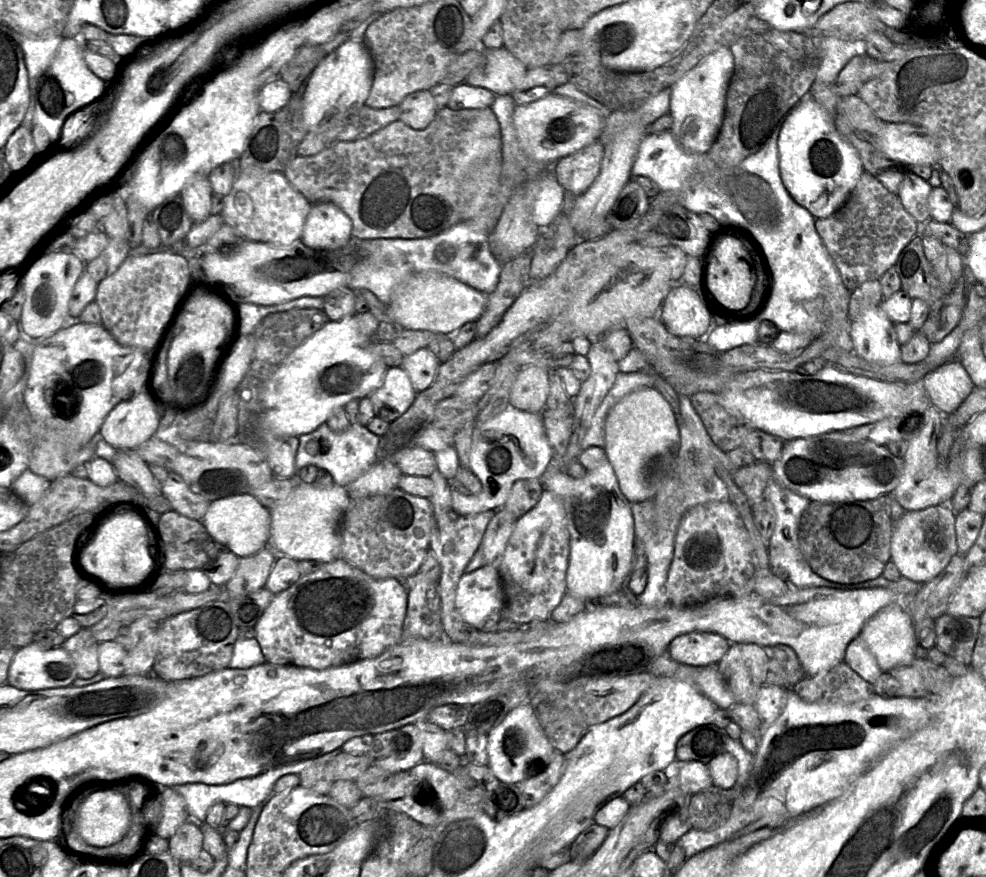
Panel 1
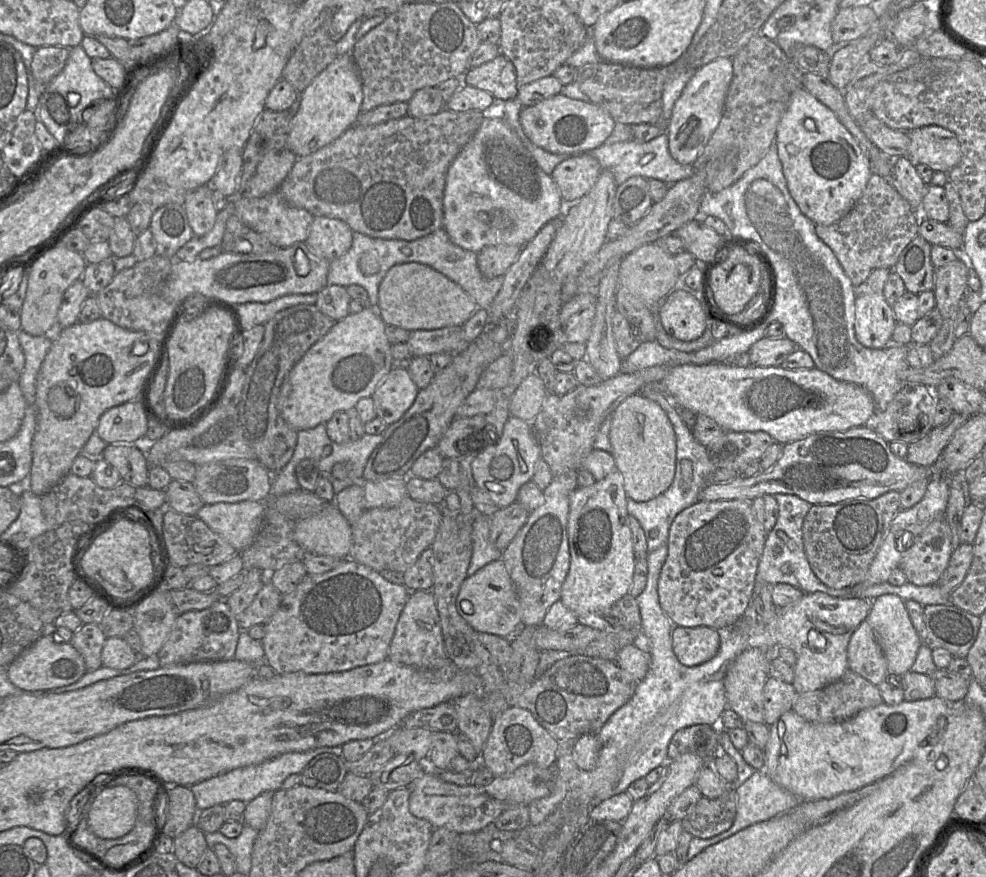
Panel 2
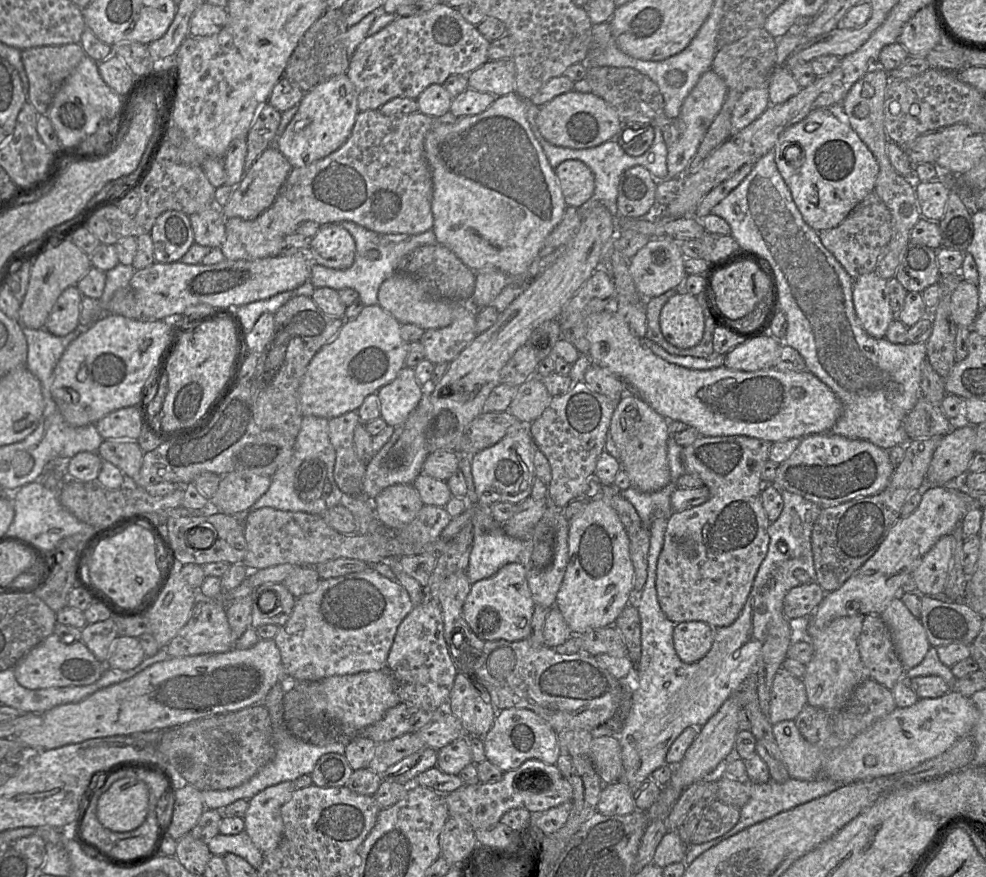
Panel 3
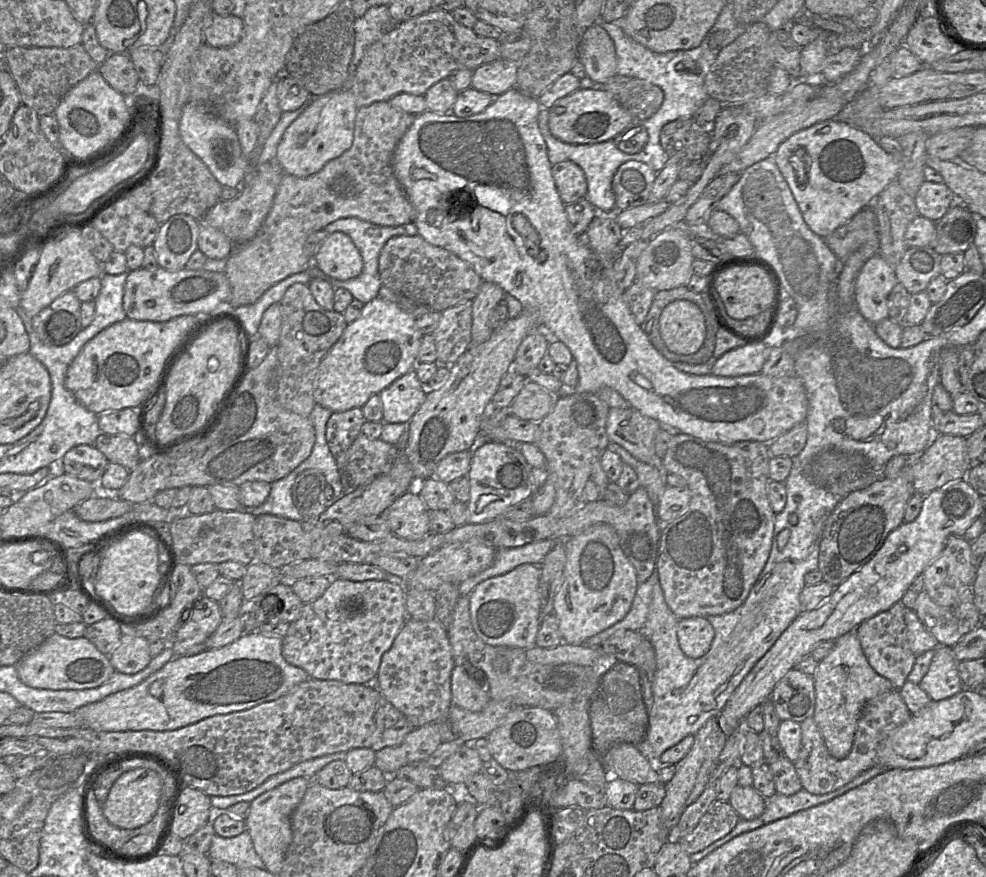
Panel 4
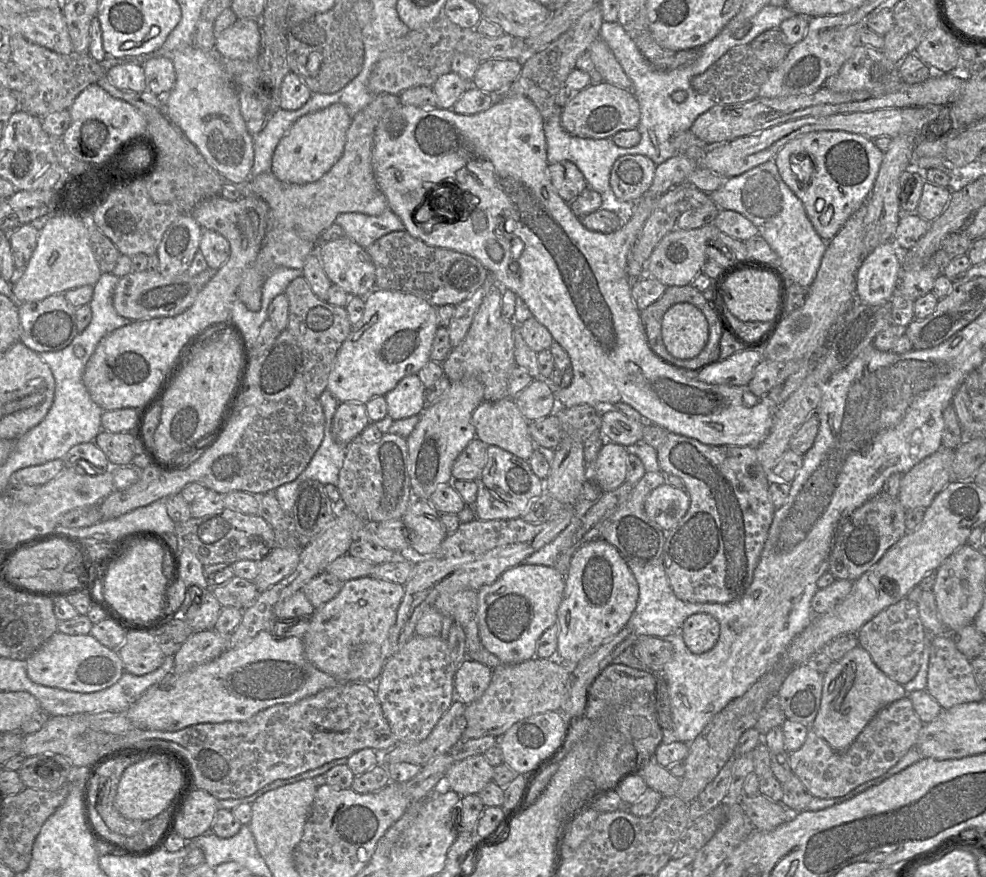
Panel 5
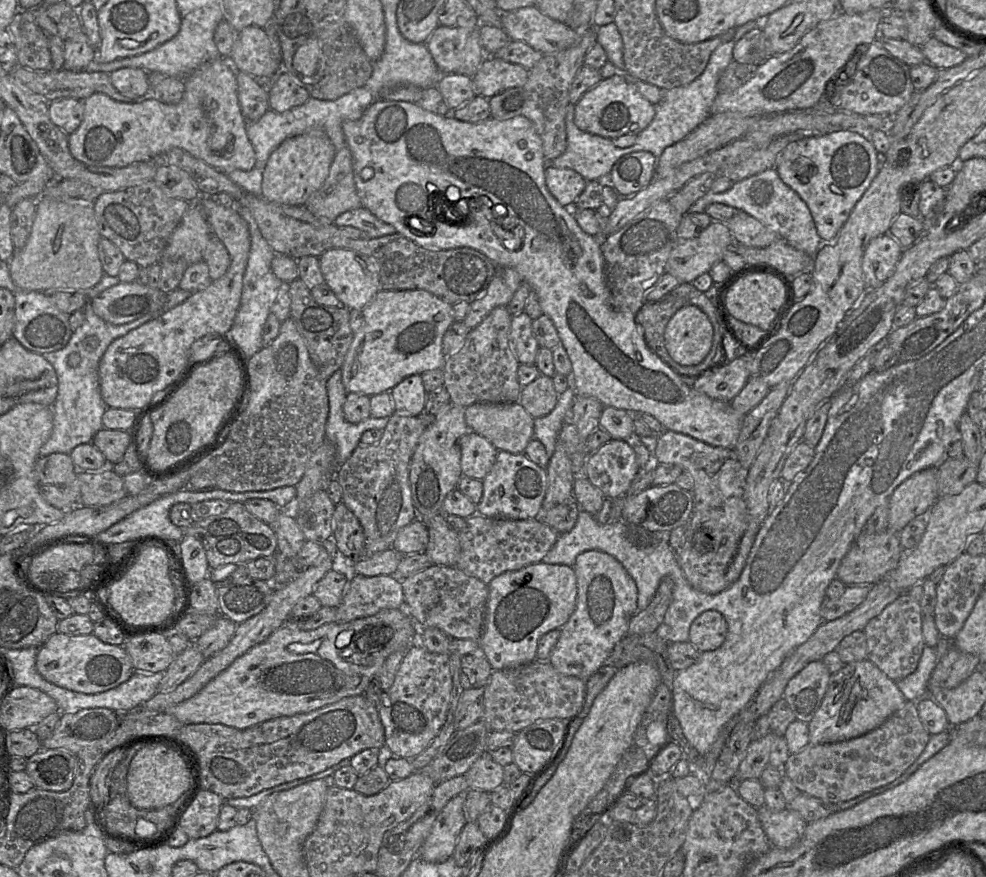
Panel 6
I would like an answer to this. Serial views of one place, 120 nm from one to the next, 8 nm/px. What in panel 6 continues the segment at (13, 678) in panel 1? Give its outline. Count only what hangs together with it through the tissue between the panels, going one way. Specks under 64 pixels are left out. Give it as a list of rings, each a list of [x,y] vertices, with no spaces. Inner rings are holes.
[[[60,632],[53,634],[38,648],[36,669],[48,682],[84,694],[96,694],[115,688],[136,671],[123,646],[104,643],[94,634],[70,636]]]

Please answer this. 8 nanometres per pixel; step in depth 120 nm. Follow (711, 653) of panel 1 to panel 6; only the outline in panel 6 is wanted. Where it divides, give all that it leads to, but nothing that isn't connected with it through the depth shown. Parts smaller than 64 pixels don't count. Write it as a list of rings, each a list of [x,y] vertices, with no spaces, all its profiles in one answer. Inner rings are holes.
[[[716,610],[701,613],[691,624],[689,642],[699,651],[718,649],[726,640],[728,625],[725,617]]]

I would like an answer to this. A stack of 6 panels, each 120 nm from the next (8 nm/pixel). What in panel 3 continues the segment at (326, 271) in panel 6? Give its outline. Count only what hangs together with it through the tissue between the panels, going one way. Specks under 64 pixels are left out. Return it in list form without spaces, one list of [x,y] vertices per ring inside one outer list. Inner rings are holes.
[[[327,223],[310,241],[309,257],[313,263],[344,270],[354,262],[356,244],[352,235],[339,223]]]

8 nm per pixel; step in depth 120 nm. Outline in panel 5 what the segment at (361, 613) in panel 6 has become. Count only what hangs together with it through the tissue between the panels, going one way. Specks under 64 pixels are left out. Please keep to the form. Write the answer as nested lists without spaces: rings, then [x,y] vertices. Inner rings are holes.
[[[374,576],[347,580],[338,594],[320,608],[316,608],[310,617],[310,627],[303,636],[306,658],[316,668],[339,682],[375,682],[381,674],[384,663],[390,658],[388,635],[396,621],[403,595],[403,585]]]

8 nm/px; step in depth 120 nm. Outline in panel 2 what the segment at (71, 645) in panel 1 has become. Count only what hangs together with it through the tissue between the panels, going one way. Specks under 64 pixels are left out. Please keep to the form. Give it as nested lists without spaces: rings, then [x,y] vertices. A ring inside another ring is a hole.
[[[83,624],[74,632],[70,643],[81,654],[87,672],[102,667],[101,653],[106,639],[97,624]]]

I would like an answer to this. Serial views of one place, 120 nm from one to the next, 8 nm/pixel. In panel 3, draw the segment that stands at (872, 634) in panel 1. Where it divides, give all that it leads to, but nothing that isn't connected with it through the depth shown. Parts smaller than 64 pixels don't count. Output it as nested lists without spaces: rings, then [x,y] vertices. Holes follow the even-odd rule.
[[[900,591],[880,616],[888,626],[898,657],[907,670],[920,664],[931,645],[920,619],[901,601],[904,593]]]

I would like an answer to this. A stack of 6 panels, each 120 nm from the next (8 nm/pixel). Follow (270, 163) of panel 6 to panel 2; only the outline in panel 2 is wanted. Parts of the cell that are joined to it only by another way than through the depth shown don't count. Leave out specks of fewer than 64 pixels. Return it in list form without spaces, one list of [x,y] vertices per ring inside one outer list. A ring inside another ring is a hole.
[[[351,54],[338,55],[303,91],[300,107],[291,119],[286,148],[303,157],[328,145],[356,123],[362,101],[362,84]]]

